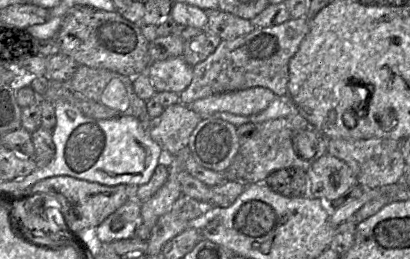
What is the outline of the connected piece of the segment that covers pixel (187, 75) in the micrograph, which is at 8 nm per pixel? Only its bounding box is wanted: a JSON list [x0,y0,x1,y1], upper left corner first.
[146,56,193,94]

